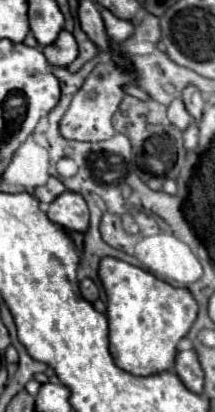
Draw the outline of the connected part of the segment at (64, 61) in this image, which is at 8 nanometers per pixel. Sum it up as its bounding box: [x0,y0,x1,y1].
[42,29,78,67]

